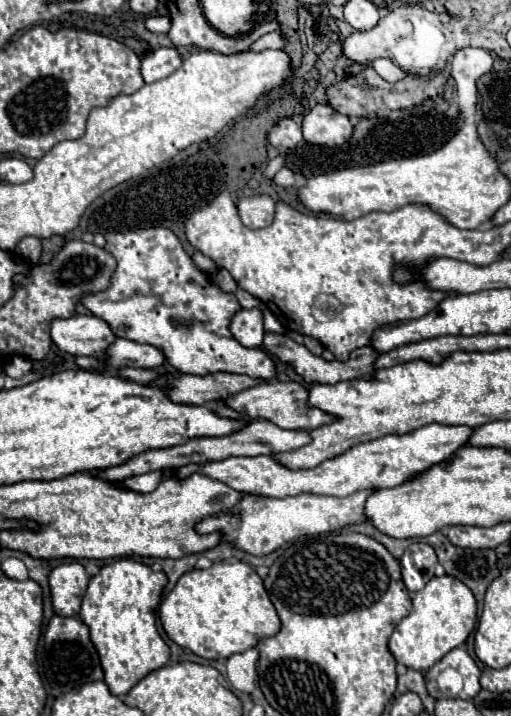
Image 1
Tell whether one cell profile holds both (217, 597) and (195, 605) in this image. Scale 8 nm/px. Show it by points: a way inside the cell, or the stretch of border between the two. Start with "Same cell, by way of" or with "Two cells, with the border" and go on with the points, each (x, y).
Same cell, by way of (197, 607)

